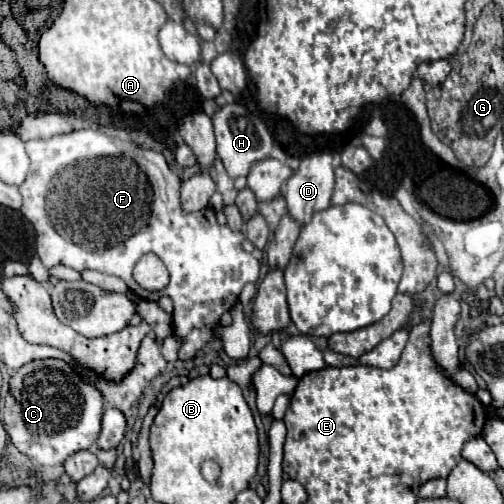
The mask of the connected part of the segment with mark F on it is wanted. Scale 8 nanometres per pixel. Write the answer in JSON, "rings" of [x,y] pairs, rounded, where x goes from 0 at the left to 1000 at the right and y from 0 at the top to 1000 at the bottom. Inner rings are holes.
{"rings":[[[151,258],[99,278],[60,278],[52,294],[63,325],[52,361],[40,369],[48,393],[44,425],[63,440],[75,464],[71,504],[83,524],[91,532],[127,524],[155,540],[194,536],[206,544],[226,544],[286,595],[337,587],[345,599],[345,663],[365,675],[365,687],[357,690],[357,714],[381,714],[389,698],[413,683],[413,675],[429,671],[437,627],[468,603],[484,563],[512,556],[516,520],[480,496],[484,464],[464,464],[452,448],[433,448],[425,421],[413,421],[413,437],[405,417],[365,425],[357,417],[357,353],[333,333],[325,310],[306,298],[286,298],[234,274],[226,282],[226,274],[194,258]],[[294,325],[306,325],[310,337],[321,341],[325,377],[313,381],[313,393],[294,353]],[[294,500],[306,500],[337,540],[333,567],[313,579],[278,571],[262,552],[266,524]]]}

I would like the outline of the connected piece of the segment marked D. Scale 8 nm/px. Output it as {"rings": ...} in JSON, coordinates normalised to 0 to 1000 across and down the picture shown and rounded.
{"rings":[[[631,302],[607,310],[563,373],[571,425],[591,444],[607,448],[627,421],[647,417],[655,409],[659,369],[663,369],[659,306]]]}

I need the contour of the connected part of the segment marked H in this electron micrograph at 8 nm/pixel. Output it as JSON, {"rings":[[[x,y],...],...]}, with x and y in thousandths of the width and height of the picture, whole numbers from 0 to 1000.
{"rings":[[[448,206],[425,226],[421,242],[425,242],[425,262],[429,262],[429,282],[433,282],[433,310],[444,321],[456,353],[488,349],[504,321],[516,321],[536,310],[540,290],[544,290],[536,258],[528,254],[528,246],[516,234],[496,226],[484,210]]]}

